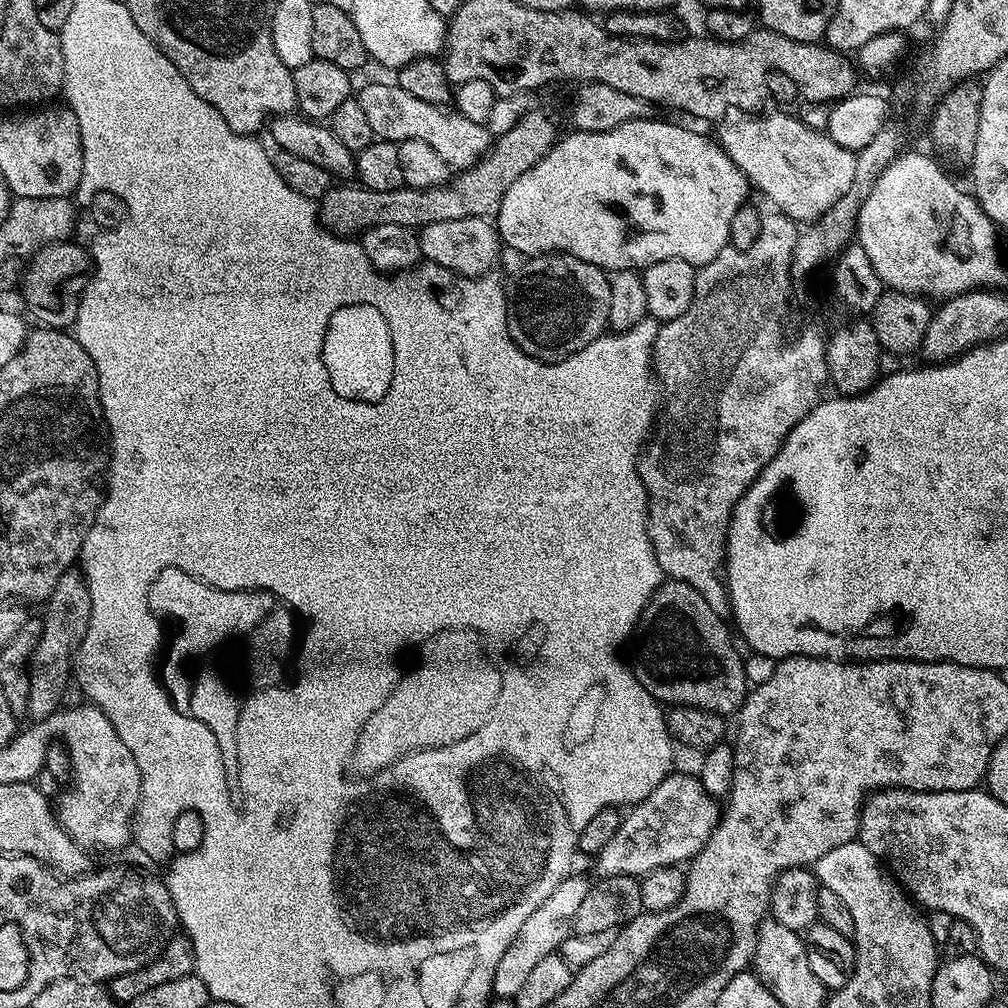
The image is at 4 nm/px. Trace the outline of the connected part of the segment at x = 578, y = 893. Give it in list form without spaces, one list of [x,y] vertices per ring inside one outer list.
[[[573,874],[566,877],[558,890],[554,890],[554,894],[550,894],[550,898],[546,898],[546,902],[542,902],[542,906],[538,906],[538,910],[534,910],[534,914],[530,914],[526,922],[522,922],[522,930],[514,934],[514,942],[510,942],[506,954],[502,954],[502,958],[498,960],[498,970],[494,972],[492,979],[492,990],[497,997],[515,998],[534,966],[538,966],[542,958],[553,955],[562,946],[562,942],[566,942],[566,938],[572,935],[574,914],[578,914],[589,887],[590,880],[584,876]]]

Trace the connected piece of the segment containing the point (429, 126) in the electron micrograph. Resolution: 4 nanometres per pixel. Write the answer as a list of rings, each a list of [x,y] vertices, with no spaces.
[[[394,82],[368,84],[358,92],[358,99],[366,113],[366,119],[370,121],[370,130],[375,139],[426,142],[426,146],[430,146],[430,150],[434,150],[434,154],[438,154],[438,158],[442,158],[442,162],[452,170],[473,168],[494,143],[494,137],[489,134],[485,125],[470,122],[470,118],[451,107],[413,98]]]

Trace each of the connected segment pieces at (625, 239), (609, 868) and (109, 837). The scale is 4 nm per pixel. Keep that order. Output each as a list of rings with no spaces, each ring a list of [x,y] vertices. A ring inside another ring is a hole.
[[[645,118],[642,120],[627,120],[622,126],[618,126],[609,132],[577,132],[569,131],[569,136],[557,139],[543,160],[539,160],[533,168],[526,170],[500,203],[500,209],[494,213],[496,230],[505,245],[508,244],[516,252],[521,252],[521,257],[531,258],[543,256],[550,252],[566,252],[574,258],[582,258],[582,262],[590,262],[594,266],[603,268],[609,273],[626,271],[628,269],[643,270],[654,262],[663,260],[681,260],[699,266],[718,258],[723,248],[729,247],[728,235],[730,234],[730,222],[734,222],[734,214],[745,207],[744,200],[750,193],[750,185],[747,178],[738,170],[738,166],[729,158],[715,139],[703,136],[700,132],[691,132],[680,124],[671,124],[668,120],[656,120],[657,118]]]
[[[676,770],[645,800],[631,805],[627,812],[620,821],[618,834],[614,834],[614,838],[610,838],[610,842],[606,842],[606,846],[602,846],[602,850],[594,858],[597,877],[643,878],[659,868],[671,868],[691,861],[692,857],[704,849],[710,834],[719,824],[722,808],[704,789],[700,779]]]
[[[84,702],[81,708],[72,708],[66,712],[68,725],[63,743],[68,746],[70,762],[72,763],[72,779],[68,788],[60,796],[60,801],[55,801],[54,811],[60,821],[60,825],[78,842],[84,849],[105,848],[112,852],[115,848],[124,848],[133,839],[132,821],[136,815],[136,807],[140,801],[140,774],[138,762],[134,762],[134,754],[119,738],[110,719],[101,708],[91,702]]]

